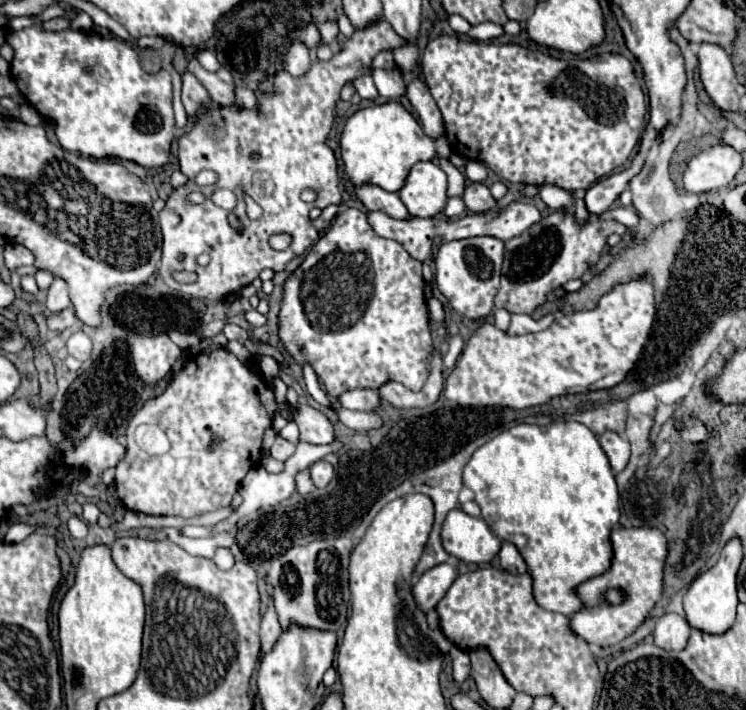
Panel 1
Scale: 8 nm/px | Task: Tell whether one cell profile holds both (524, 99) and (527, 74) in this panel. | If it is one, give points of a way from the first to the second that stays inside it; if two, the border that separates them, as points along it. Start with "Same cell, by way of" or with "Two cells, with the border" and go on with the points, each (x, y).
Same cell, by way of (526, 87)

